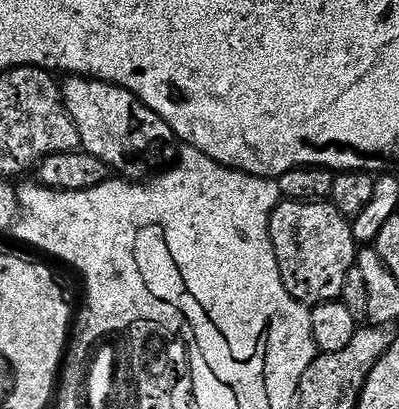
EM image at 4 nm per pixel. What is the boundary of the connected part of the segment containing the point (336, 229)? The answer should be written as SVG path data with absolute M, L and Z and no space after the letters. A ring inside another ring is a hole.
M282 199L281 203L277 205L276 210L271 214L269 219L269 237L271 238L271 246L275 250L275 258L279 262L279 274L283 278L283 286L287 286L287 290L293 297L306 306L316 306L319 304L326 304L329 300L336 300L341 295L343 290L343 282L347 282L347 274L355 267L357 263L357 254L359 245L357 239L353 237L353 225L350 221L345 219L343 214L339 214L339 210L335 210L335 206L328 202L320 204L304 204L303 202L295 202L294 200Z

